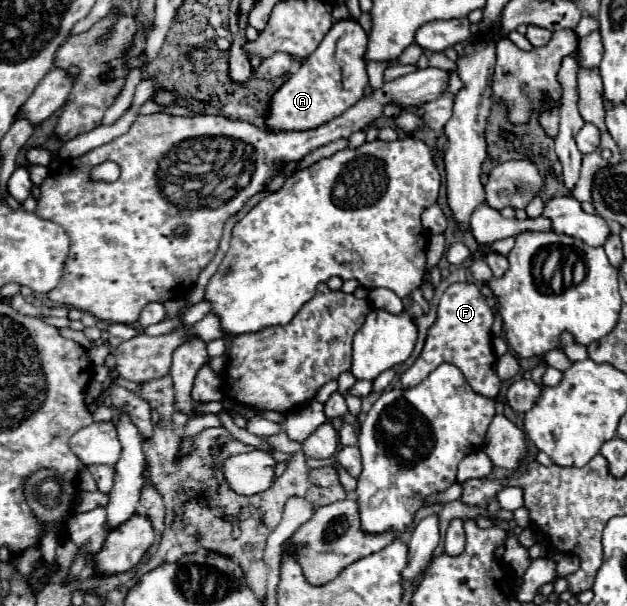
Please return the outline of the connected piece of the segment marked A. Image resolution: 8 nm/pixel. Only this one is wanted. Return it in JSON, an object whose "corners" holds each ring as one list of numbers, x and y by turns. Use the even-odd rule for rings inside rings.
{"corners":[[348,18,334,22,334,26,324,36,320,46,300,64,296,72,292,72,286,78,286,82,270,98,270,106,264,116,266,130,270,132,314,130,338,118,348,108,352,108,364,96,364,90,368,86,364,60,366,42,368,36,356,20]]}

